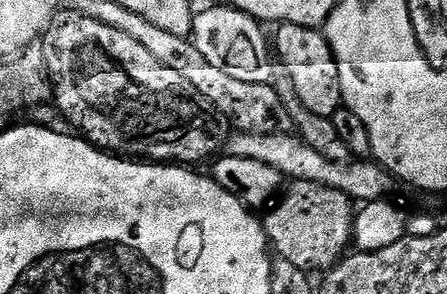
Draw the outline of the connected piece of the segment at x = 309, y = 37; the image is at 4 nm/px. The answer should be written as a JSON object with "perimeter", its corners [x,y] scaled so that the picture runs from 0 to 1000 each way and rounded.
{"perimeter":[[[622,82],[617,99],[611,173],[673,357],[716,398],[743,401],[763,350],[761,303],[752,282],[743,180],[725,116],[664,82]]]}

